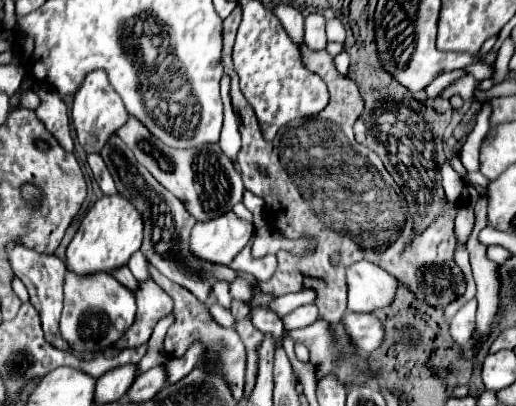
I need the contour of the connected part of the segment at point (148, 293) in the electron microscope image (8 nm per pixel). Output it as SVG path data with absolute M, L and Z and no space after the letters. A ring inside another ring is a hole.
M154 281L142 283L142 291L136 291L136 303L138 303L138 313L134 327L130 327L130 331L126 331L126 335L114 347L126 349L126 347L146 345L158 319L168 315L174 307L172 297Z

